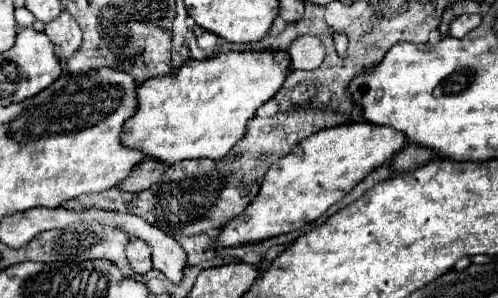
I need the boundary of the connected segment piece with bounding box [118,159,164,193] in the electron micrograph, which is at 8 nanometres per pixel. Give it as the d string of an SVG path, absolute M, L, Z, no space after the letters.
M142 159L142 163L138 163L130 175L126 177L126 181L122 181L118 187L128 191L128 193L138 193L142 189L148 189L154 181L158 181L160 173L162 173L162 165L158 161L150 161L150 159Z

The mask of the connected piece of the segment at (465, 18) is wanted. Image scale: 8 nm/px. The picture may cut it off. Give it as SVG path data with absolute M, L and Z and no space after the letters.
M460 15L450 23L450 35L460 39L466 33L470 33L472 29L476 29L480 25L480 21L482 21L480 15Z

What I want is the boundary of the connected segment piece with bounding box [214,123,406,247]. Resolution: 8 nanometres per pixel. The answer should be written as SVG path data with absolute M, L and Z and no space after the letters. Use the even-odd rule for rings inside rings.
M366 123L336 125L306 137L300 141L302 155L288 153L268 167L258 195L238 217L222 225L214 243L218 247L234 247L302 229L306 223L316 221L348 191L352 191L352 187L372 169L388 163L390 157L404 147L404 143L402 133Z

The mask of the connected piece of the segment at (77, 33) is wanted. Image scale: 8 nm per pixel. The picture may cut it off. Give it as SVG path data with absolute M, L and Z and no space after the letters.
M62 11L54 21L50 21L44 33L54 43L54 51L60 61L70 59L82 45L82 31L68 11Z

